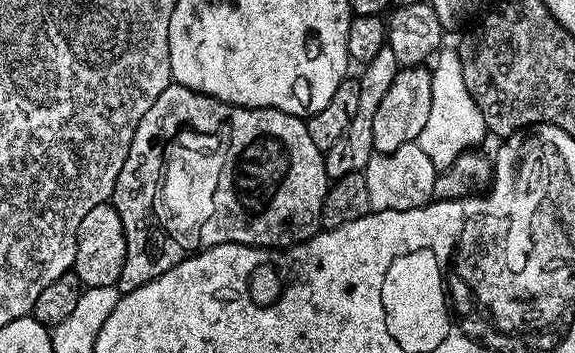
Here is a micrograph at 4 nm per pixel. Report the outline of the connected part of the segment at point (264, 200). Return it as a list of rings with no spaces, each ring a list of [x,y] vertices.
[[[170,82],[163,93],[143,113],[143,121],[135,129],[135,137],[131,141],[131,149],[127,153],[127,161],[123,161],[123,169],[119,169],[119,177],[115,181],[115,189],[111,196],[114,209],[119,213],[119,221],[123,221],[123,233],[127,241],[127,257],[123,265],[123,273],[119,273],[116,288],[121,295],[131,293],[167,273],[176,263],[182,263],[190,255],[207,247],[238,243],[248,247],[268,247],[284,249],[294,243],[305,243],[322,230],[321,210],[330,179],[325,172],[325,157],[322,151],[315,149],[315,141],[311,141],[308,122],[300,115],[292,115],[274,107],[236,107],[234,103],[224,103],[205,95],[202,91],[193,91],[182,83]]]

